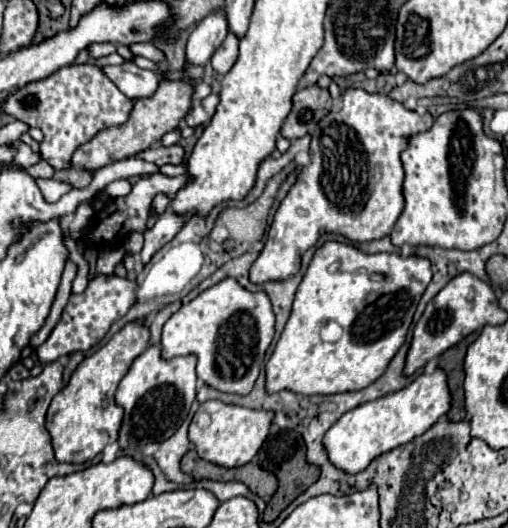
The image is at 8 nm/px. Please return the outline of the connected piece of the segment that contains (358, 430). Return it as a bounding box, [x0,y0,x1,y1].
[324,369,450,475]

